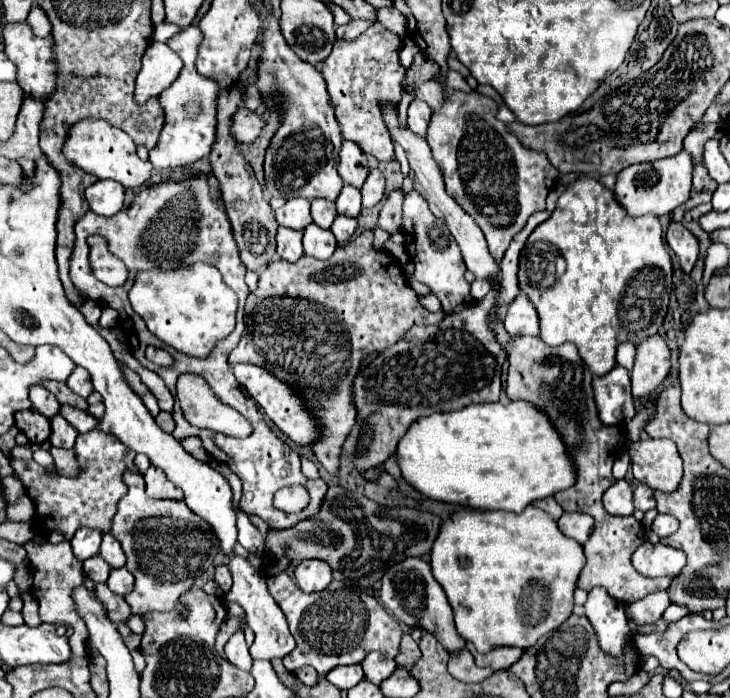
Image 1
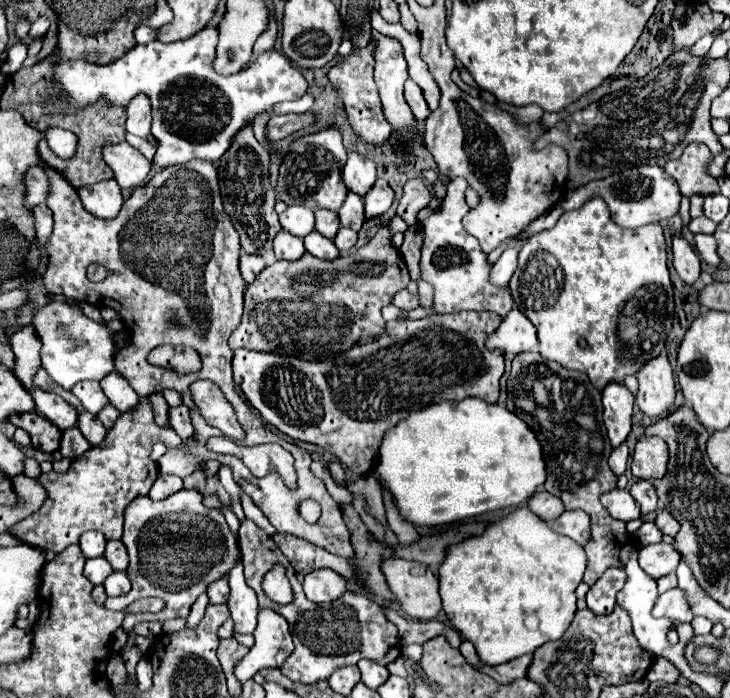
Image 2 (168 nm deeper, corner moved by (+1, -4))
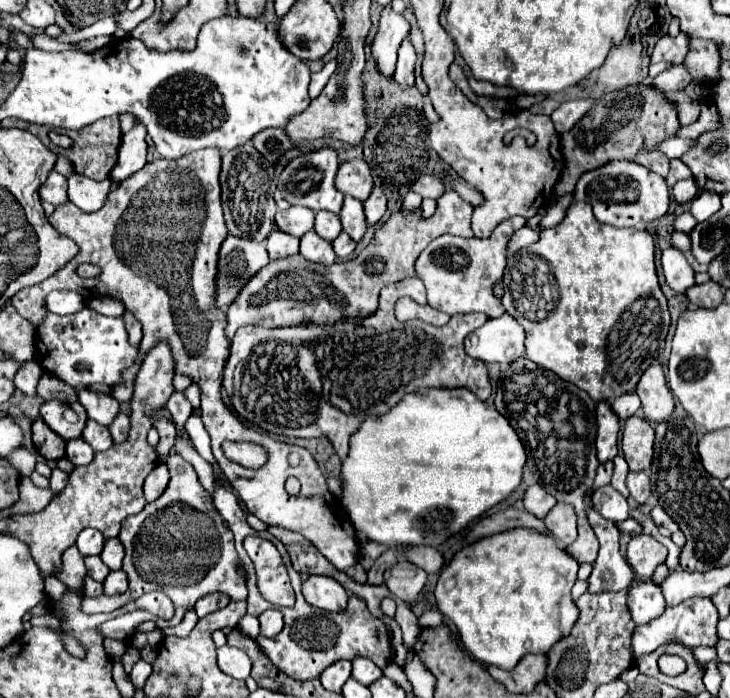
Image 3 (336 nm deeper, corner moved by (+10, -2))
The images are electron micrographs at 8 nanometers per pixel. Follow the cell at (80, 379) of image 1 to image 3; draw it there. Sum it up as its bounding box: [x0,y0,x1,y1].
[79,388,121,426]

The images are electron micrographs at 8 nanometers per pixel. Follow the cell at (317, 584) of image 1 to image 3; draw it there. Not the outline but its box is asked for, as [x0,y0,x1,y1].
[303,576,347,612]

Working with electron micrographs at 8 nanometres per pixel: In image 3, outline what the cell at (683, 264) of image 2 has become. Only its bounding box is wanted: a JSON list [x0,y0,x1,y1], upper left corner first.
[661,248,695,294]

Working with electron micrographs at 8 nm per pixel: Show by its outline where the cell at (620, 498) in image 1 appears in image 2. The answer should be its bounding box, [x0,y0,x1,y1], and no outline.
[602,488,640,522]

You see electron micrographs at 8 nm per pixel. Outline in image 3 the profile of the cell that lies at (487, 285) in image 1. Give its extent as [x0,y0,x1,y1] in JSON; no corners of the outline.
[507,226,539,254]

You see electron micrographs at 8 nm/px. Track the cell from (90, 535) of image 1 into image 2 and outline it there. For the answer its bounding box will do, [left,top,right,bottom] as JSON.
[80,532,106,558]

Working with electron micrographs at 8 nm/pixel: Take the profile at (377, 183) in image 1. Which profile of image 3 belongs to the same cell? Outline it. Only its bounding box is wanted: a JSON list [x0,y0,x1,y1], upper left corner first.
[363,188,387,226]

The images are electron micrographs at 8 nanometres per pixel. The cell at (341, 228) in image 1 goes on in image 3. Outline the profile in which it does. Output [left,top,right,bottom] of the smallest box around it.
[333,232,357,258]

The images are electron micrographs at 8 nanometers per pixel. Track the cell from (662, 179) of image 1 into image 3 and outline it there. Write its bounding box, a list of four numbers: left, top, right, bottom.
[573,160,671,230]

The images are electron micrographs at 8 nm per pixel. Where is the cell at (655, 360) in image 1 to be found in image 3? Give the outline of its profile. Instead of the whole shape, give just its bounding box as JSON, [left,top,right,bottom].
[637,364,675,424]

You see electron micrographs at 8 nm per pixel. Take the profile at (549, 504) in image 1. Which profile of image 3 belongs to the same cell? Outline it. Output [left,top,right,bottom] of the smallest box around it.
[523,484,557,518]

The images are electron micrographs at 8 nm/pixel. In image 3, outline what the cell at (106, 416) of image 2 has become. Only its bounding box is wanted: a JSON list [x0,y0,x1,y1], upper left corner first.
[109,410,129,442]

